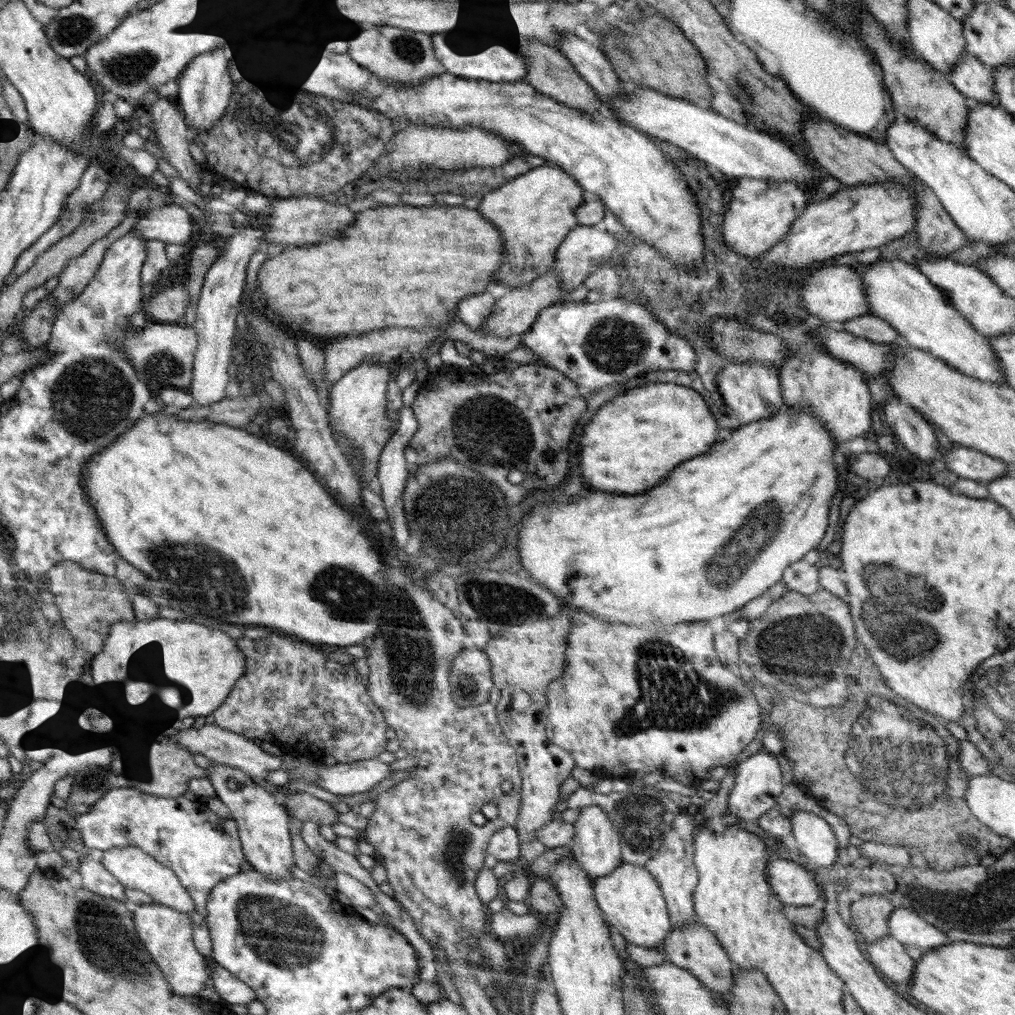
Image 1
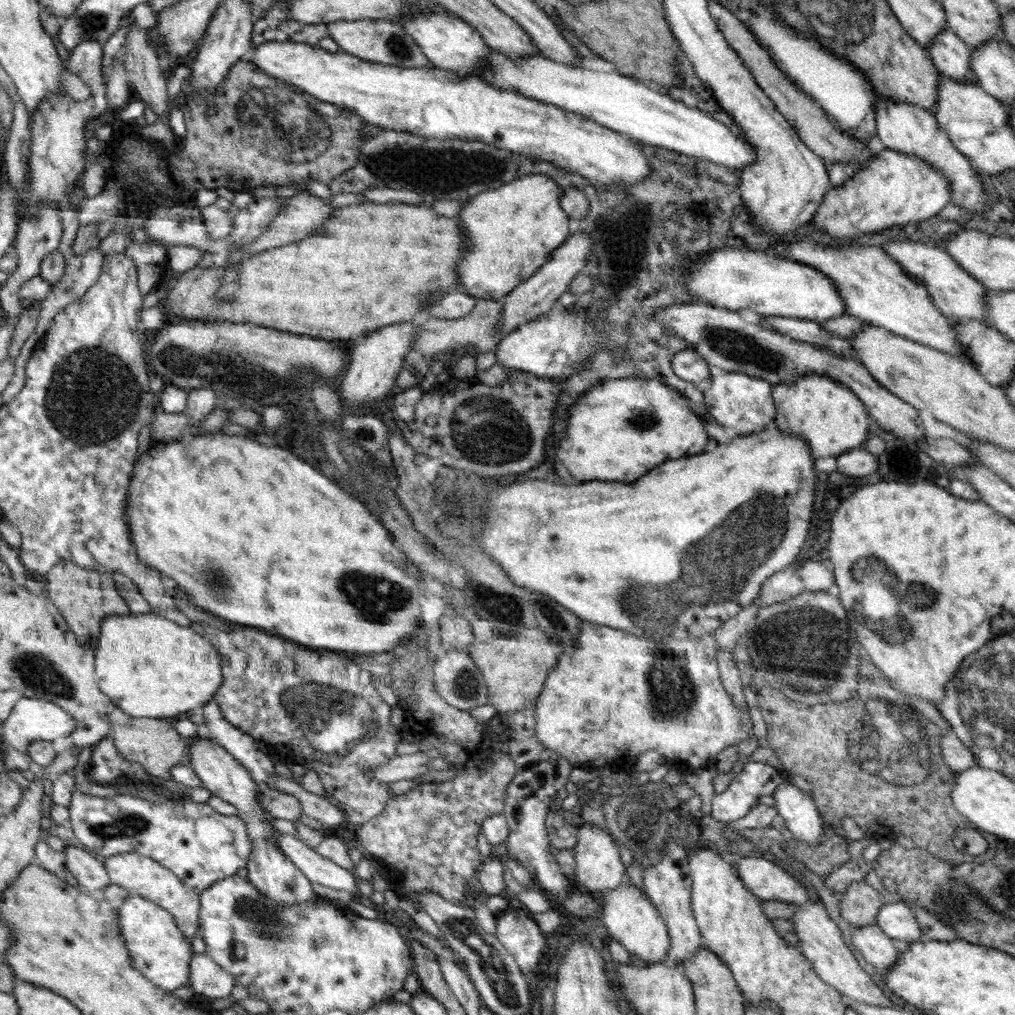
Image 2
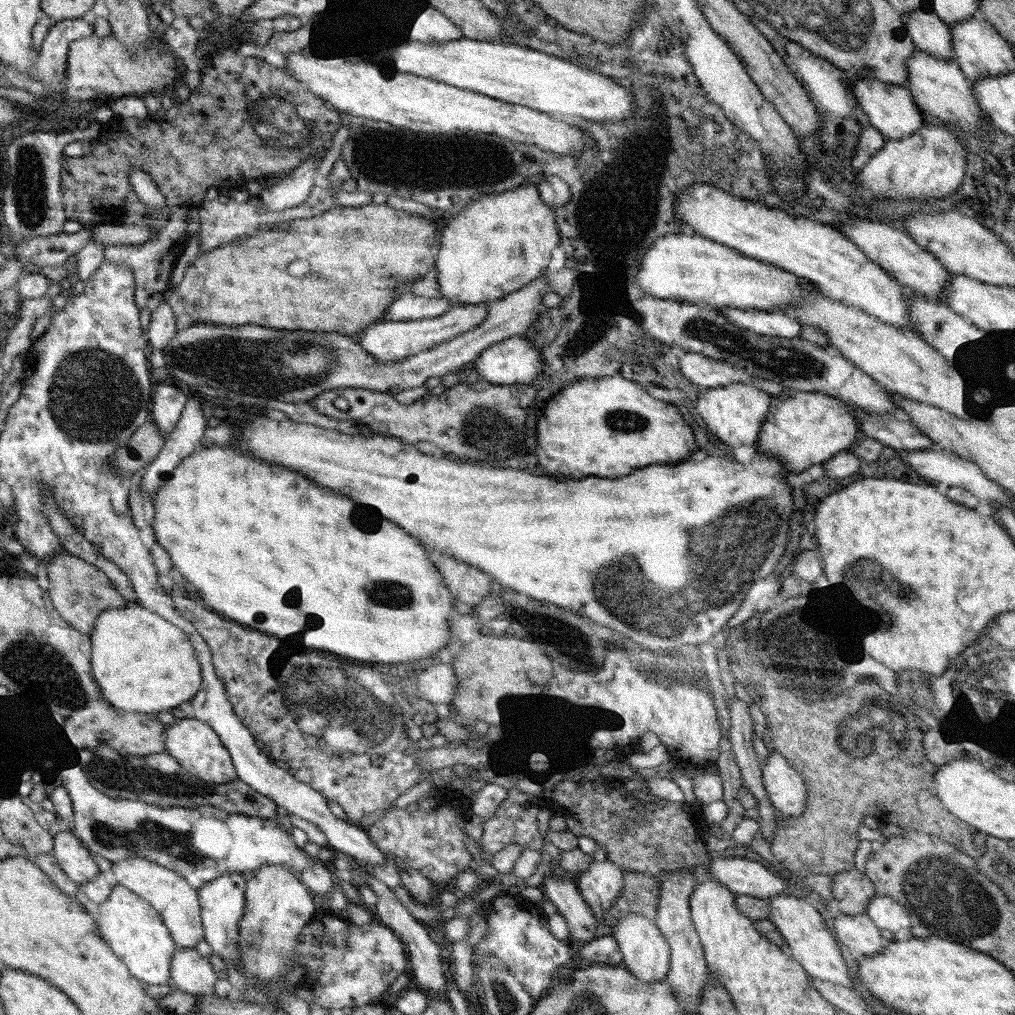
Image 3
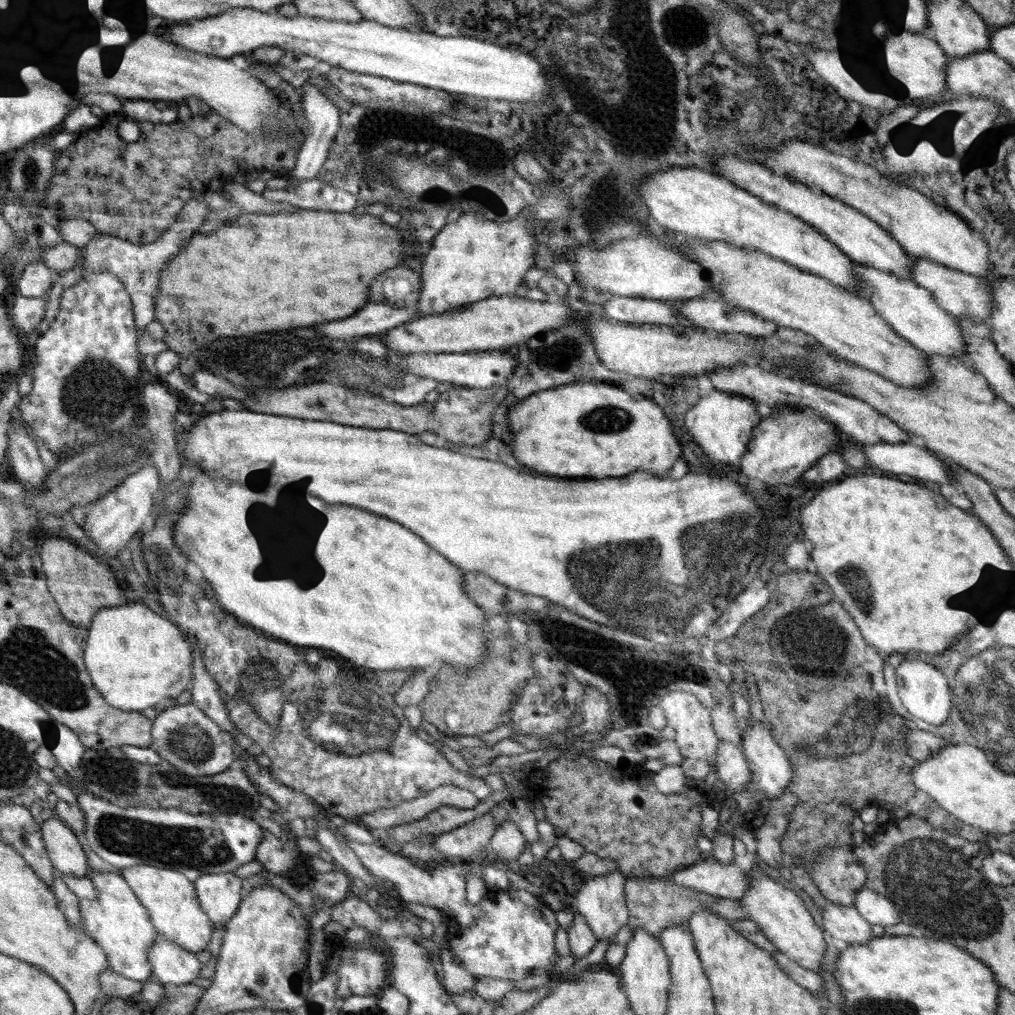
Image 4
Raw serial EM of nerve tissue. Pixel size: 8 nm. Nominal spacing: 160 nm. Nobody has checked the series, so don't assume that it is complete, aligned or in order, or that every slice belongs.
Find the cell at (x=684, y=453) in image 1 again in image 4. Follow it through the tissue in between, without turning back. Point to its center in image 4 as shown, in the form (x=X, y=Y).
(x=590, y=430)

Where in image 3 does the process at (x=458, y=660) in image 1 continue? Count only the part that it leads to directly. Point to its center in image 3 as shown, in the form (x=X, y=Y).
(x=437, y=684)

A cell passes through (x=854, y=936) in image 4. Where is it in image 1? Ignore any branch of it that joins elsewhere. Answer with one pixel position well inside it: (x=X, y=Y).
(x=891, y=957)

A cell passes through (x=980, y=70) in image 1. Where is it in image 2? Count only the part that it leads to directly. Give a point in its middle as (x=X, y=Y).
(x=953, y=57)

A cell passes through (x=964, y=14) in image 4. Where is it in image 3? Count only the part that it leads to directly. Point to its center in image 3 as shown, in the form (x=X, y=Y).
(x=978, y=49)

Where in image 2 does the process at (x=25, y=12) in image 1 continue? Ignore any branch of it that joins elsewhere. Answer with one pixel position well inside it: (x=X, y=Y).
(x=10, y=6)

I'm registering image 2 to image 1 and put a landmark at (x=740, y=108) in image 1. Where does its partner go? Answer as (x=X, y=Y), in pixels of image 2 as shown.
(x=740, y=108)

